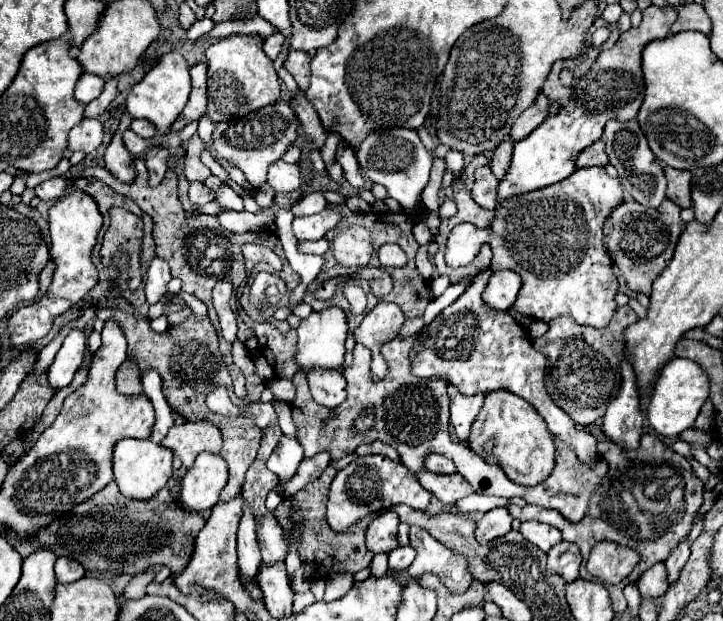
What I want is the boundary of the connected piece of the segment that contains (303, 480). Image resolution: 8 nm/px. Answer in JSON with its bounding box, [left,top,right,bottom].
[278,453,330,495]

